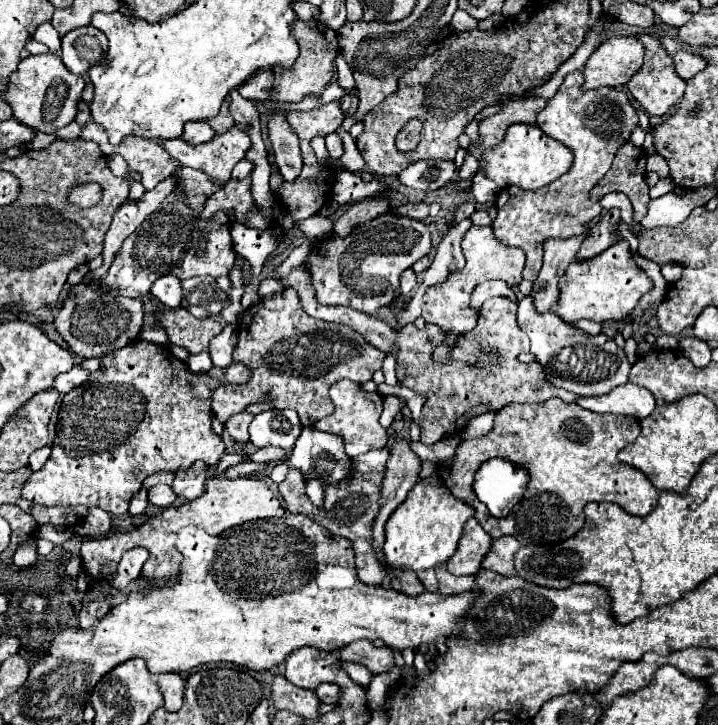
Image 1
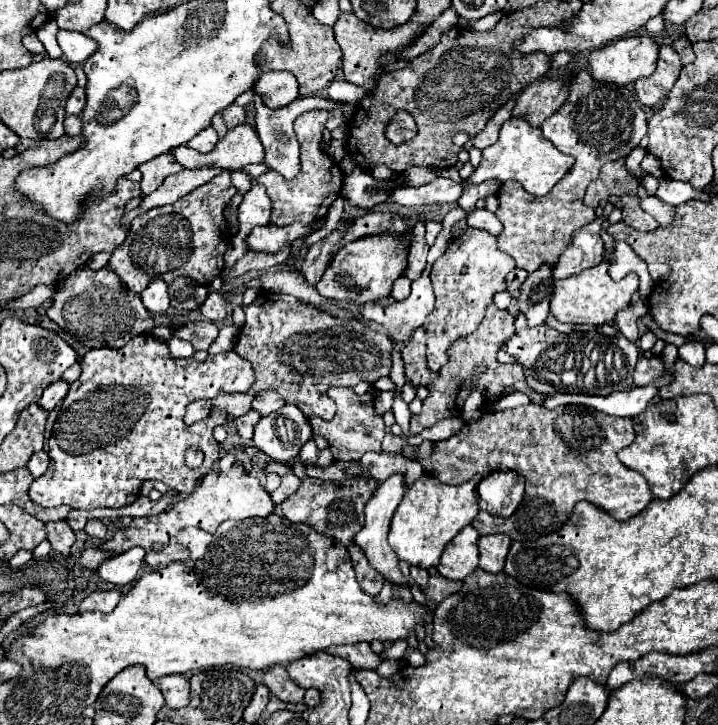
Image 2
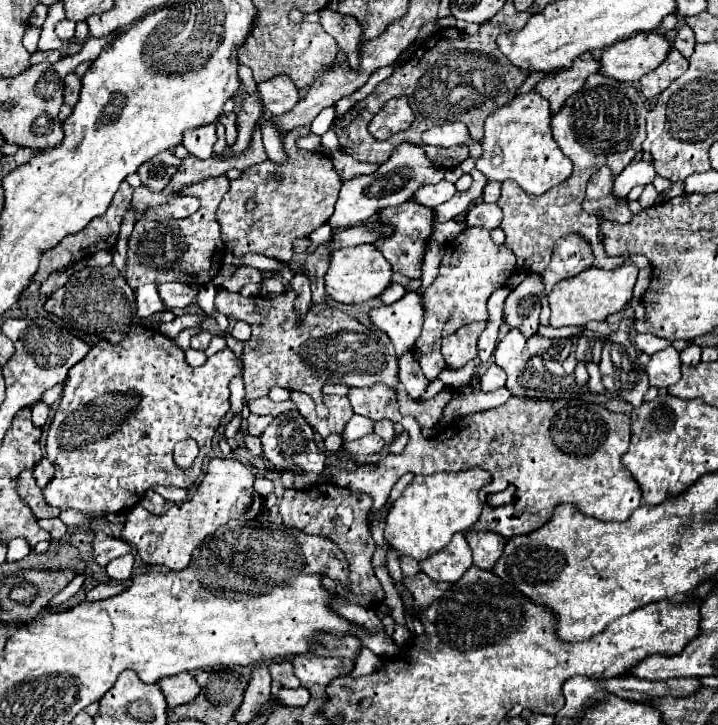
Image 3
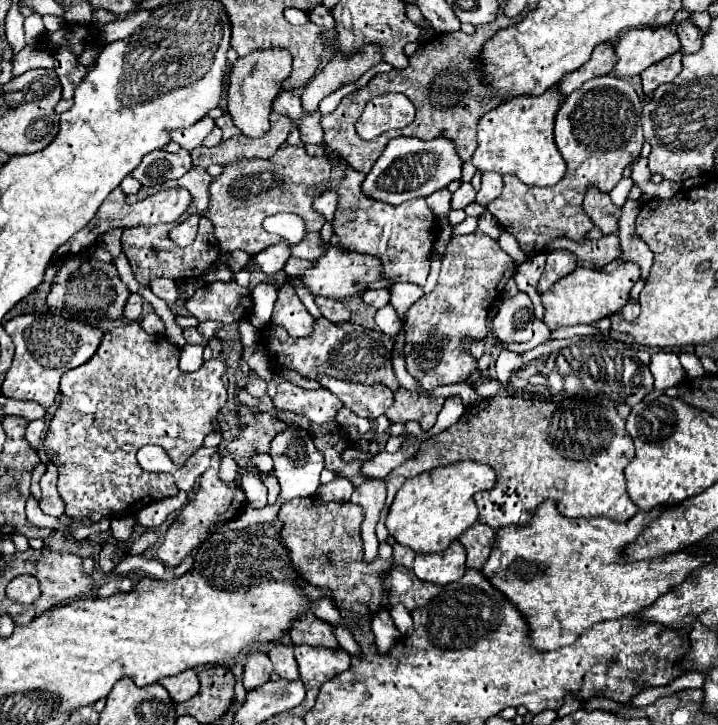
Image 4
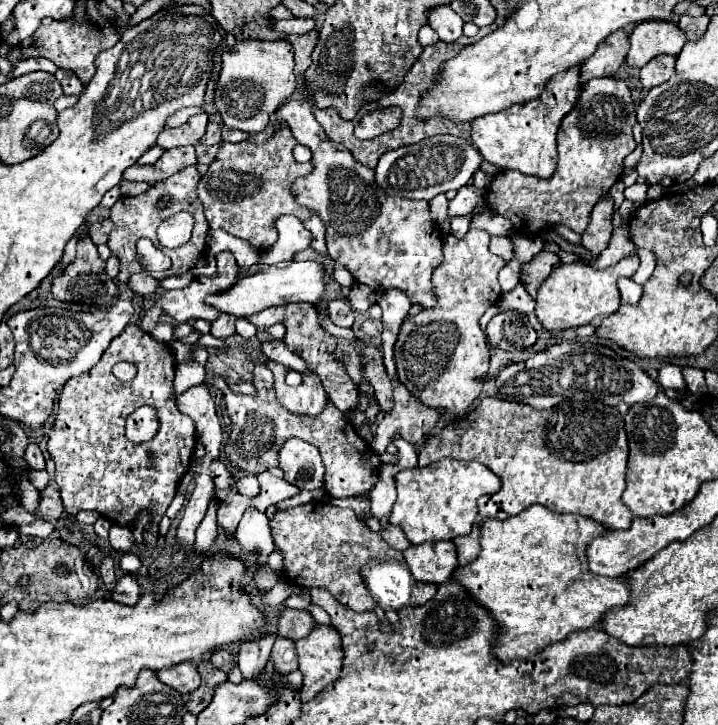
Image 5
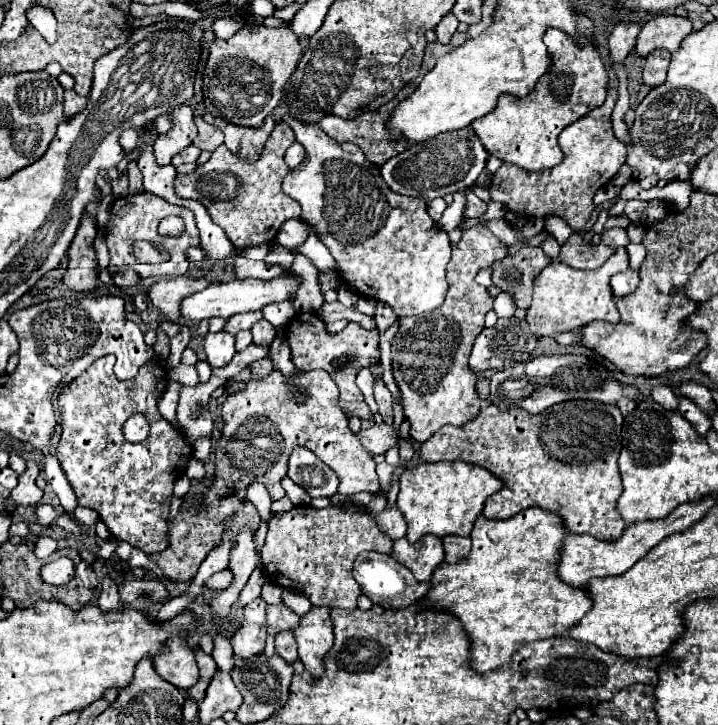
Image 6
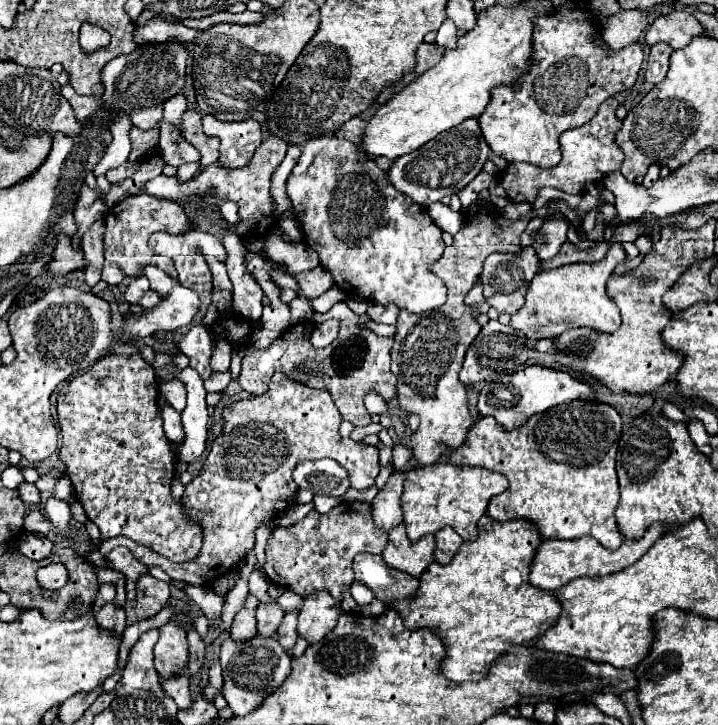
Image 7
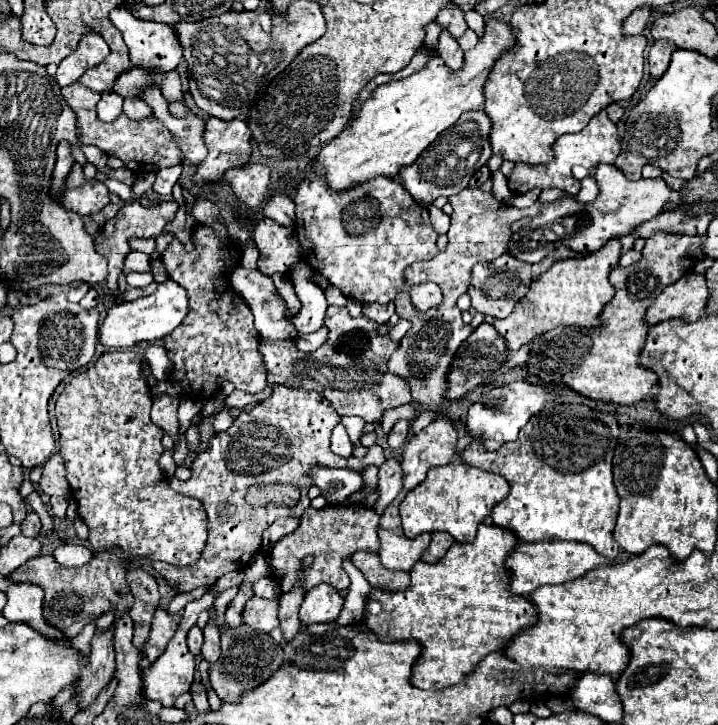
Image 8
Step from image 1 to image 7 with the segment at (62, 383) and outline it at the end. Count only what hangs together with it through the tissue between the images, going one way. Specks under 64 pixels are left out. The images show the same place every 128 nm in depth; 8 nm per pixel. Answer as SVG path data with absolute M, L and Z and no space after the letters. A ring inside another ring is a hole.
M22 482L18 486L18 492L20 492L20 498L24 504L38 504L40 502L40 490L36 488L36 484Z

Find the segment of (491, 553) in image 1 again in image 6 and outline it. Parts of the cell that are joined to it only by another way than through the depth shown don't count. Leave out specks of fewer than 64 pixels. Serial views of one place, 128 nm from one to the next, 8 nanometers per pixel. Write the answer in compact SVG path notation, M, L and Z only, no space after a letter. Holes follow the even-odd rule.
M444 536L442 542L444 542L444 550L446 550L446 562L460 562L472 550L472 540L470 538Z

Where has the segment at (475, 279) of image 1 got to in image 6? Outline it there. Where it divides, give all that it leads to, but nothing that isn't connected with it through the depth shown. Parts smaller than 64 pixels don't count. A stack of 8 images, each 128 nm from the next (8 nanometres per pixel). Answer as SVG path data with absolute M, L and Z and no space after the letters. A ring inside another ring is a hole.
M476 226L466 230L462 234L462 240L458 244L452 244L452 258L446 266L446 280L450 288L444 304L436 308L430 316L400 318L400 330L392 340L392 368L394 368L396 384L404 398L404 414L410 422L410 436L416 442L426 442L444 424L462 426L468 420L476 418L480 412L480 398L476 390L478 374L472 368L468 368L468 358L470 358L474 338L484 330L484 316L488 310L492 310L494 298L490 296L488 288L476 284L474 278L484 266L490 266L496 260L502 260L504 256L506 252L502 250L502 242L486 226Z

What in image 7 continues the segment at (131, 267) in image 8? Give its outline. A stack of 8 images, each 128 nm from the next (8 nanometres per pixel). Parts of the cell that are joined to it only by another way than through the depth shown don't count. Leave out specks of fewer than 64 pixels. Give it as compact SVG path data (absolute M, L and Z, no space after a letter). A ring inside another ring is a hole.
M148 266L148 268L144 268L144 270L142 270L142 274L150 280L152 290L154 290L154 292L158 292L158 296L160 296L160 298L164 298L172 288L180 286L180 282L178 282L178 280L170 278L168 274L164 274L164 272L162 272L160 268L156 268L156 266Z

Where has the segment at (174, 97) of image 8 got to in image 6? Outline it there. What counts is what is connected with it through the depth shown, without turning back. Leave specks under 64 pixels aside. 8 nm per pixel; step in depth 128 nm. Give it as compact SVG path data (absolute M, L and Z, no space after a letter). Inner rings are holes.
M190 106L174 108L172 118L174 118L174 128L168 134L154 140L154 156L160 166L170 164L172 156L190 146L198 132L194 124L194 112Z

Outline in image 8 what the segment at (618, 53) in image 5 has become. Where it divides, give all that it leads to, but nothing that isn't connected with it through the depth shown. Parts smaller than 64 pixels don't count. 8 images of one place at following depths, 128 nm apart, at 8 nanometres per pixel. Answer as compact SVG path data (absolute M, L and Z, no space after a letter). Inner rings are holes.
M640 8L640 10L634 10L622 24L622 32L626 36L634 36L634 34L642 34L644 28L646 28L646 22L650 18L650 8Z

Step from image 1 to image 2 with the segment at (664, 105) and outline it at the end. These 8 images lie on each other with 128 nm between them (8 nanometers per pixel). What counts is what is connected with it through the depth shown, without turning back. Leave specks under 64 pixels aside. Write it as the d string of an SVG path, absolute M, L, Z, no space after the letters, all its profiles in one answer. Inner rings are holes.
M670 44L658 46L658 62L656 70L648 78L638 78L634 82L634 90L640 98L640 102L648 108L660 106L664 100L668 100L668 94L678 80L678 74L682 70L680 56L674 52Z

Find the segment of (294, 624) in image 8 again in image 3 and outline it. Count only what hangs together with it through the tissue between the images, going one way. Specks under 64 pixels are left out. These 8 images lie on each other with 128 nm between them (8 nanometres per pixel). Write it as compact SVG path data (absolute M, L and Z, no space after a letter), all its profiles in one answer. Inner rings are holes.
M288 660L276 662L276 664L268 664L268 670L270 670L272 680L280 682L284 688L298 688L300 686L300 680L294 676L292 664Z

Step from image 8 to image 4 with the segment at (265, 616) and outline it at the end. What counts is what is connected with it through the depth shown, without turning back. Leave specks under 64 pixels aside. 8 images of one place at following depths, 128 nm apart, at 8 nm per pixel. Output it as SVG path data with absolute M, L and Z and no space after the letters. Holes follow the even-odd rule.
M314 614L304 616L304 620L296 622L296 628L292 628L290 638L294 644L310 644L310 646L324 646L324 648L340 648L334 626L330 622L324 622L316 618Z

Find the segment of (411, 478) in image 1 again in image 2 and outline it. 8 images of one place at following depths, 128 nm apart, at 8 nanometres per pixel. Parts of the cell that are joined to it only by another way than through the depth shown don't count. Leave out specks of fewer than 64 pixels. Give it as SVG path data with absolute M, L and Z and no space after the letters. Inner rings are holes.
M392 474L392 476L388 476L384 482L378 484L374 496L372 496L372 498L368 500L368 504L366 504L366 518L368 518L368 520L366 520L364 528L356 534L356 544L360 544L360 548L364 548L364 554L366 554L368 562L370 562L386 580L390 580L394 586L410 588L406 576L404 576L402 570L400 570L400 564L398 564L400 560L398 560L398 556L392 552L390 544L386 542L392 514L394 514L394 510L398 508L398 504L402 502L404 492L406 492L406 478L404 478L404 474Z

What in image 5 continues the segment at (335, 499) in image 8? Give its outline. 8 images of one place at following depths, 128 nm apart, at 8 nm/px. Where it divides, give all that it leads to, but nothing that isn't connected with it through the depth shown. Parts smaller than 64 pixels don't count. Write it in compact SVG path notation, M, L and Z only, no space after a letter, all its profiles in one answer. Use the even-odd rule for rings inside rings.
M290 438L278 450L278 464L284 480L298 488L316 490L324 484L324 464L320 452L300 438Z

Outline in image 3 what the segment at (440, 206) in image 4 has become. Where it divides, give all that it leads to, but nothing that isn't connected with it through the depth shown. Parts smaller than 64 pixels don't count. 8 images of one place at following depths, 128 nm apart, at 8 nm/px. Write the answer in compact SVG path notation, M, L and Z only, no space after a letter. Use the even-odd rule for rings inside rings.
M442 180L438 184L426 184L422 188L418 188L418 192L414 194L414 200L426 208L436 208L438 204L444 204L446 200L450 200L454 196L454 188L450 182Z

